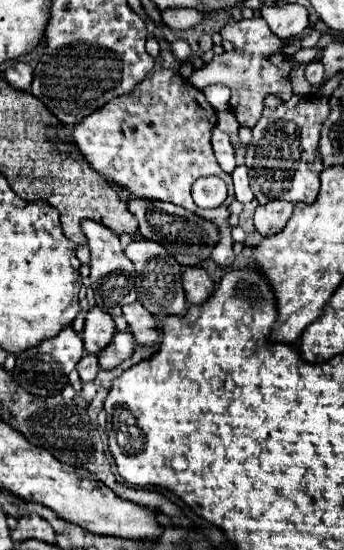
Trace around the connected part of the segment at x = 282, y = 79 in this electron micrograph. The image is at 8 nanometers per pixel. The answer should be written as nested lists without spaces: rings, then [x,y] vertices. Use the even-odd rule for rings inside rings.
[[[261,17],[241,19],[235,25],[225,25],[221,29],[221,37],[233,43],[233,51],[215,55],[209,63],[195,69],[189,77],[189,83],[195,89],[205,89],[207,85],[213,85],[213,83],[227,85],[231,89],[231,111],[235,113],[239,125],[253,129],[261,117],[263,97],[267,93],[275,93],[281,99],[291,99],[291,95],[293,95],[291,79],[289,79],[291,65],[287,65],[287,63],[273,65],[269,61],[269,57],[273,53],[281,53],[281,49],[285,47],[285,41],[281,37],[277,37]]]

